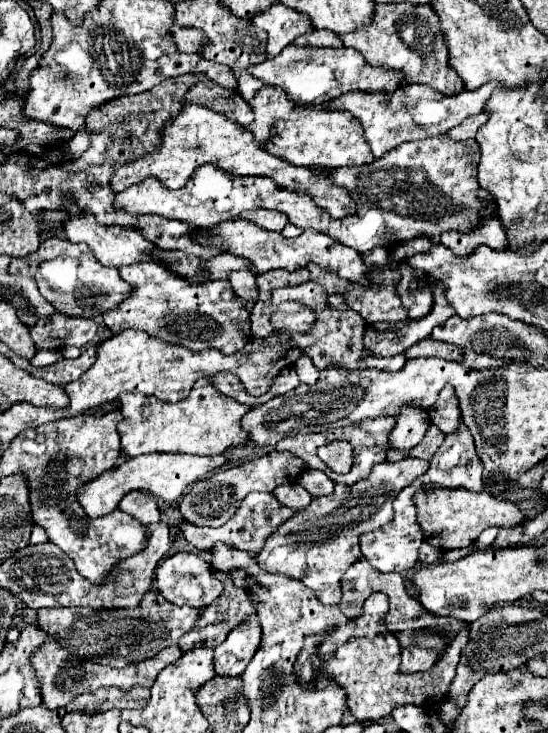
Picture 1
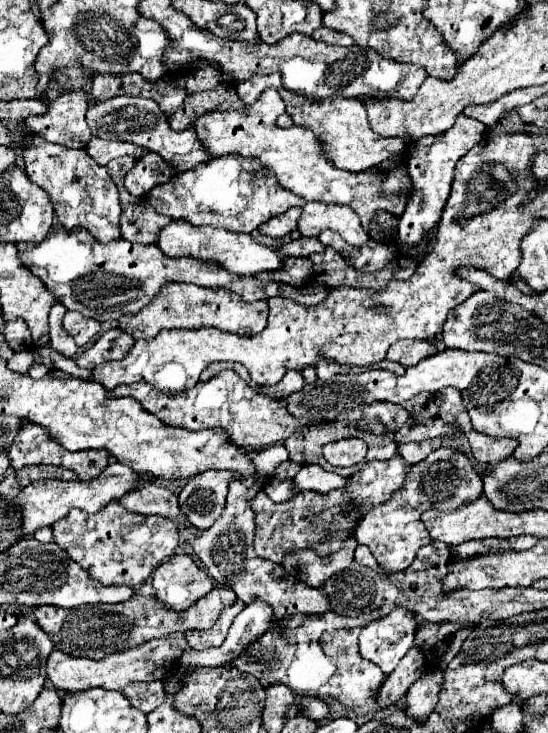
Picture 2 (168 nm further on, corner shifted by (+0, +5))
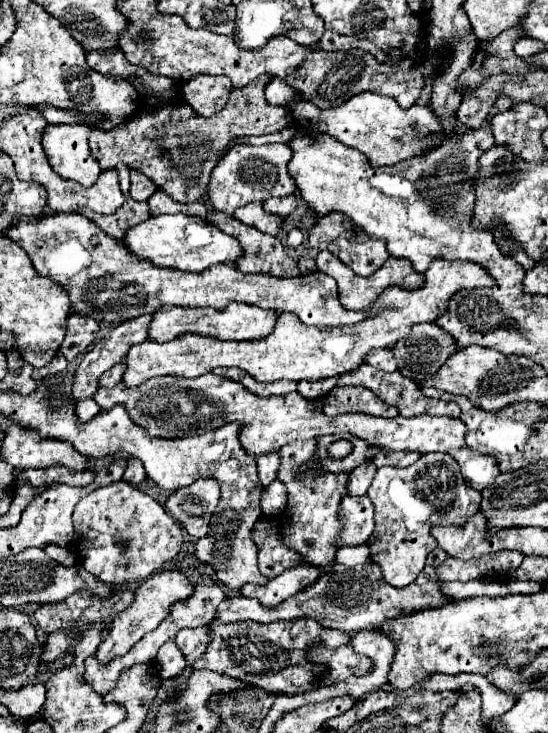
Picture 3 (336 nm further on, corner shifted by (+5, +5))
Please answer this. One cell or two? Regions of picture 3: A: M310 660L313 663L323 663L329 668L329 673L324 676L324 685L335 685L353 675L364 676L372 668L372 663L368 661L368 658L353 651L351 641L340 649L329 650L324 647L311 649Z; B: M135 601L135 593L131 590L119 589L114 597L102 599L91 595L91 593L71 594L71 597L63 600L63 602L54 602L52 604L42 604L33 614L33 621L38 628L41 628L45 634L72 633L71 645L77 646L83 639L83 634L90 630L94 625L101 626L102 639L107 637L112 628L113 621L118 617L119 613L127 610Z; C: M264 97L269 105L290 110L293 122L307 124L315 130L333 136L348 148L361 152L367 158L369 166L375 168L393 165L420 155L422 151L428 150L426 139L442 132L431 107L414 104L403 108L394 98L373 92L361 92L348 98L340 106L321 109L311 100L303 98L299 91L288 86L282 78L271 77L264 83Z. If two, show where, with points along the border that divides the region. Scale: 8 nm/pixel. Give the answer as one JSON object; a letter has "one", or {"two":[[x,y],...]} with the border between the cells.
{"A":"one","B":"one","C":"one"}

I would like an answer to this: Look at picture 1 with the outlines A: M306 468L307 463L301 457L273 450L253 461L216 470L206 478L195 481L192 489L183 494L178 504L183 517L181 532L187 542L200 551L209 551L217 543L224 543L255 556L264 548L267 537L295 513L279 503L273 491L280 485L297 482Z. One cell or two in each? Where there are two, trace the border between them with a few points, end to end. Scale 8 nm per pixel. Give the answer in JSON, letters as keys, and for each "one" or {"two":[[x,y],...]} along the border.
{"A":{"two":[[272,493],[250,492],[239,503],[231,517],[219,526],[197,525],[183,520]]}}

